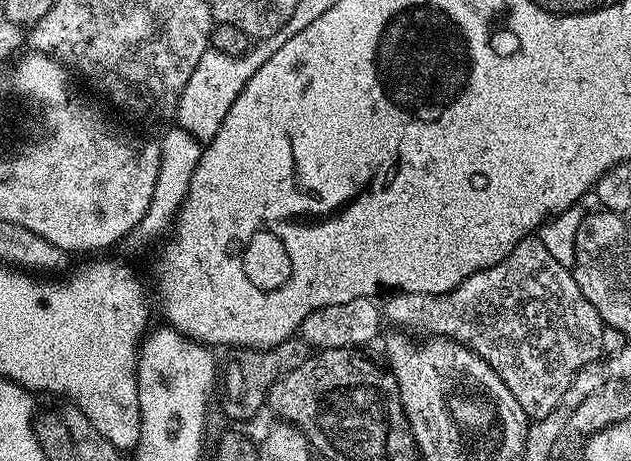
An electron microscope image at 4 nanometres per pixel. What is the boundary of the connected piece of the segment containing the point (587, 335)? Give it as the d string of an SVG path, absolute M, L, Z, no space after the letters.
M530 234L518 242L515 250L495 266L471 274L450 292L438 296L418 292L399 292L390 295L387 316L409 328L426 328L437 338L448 338L464 344L476 356L482 356L503 378L520 406L534 417L551 414L564 401L575 374L588 363L600 361L603 356L603 334L606 326L601 316L583 298L572 271L564 268L547 246L536 235Z

